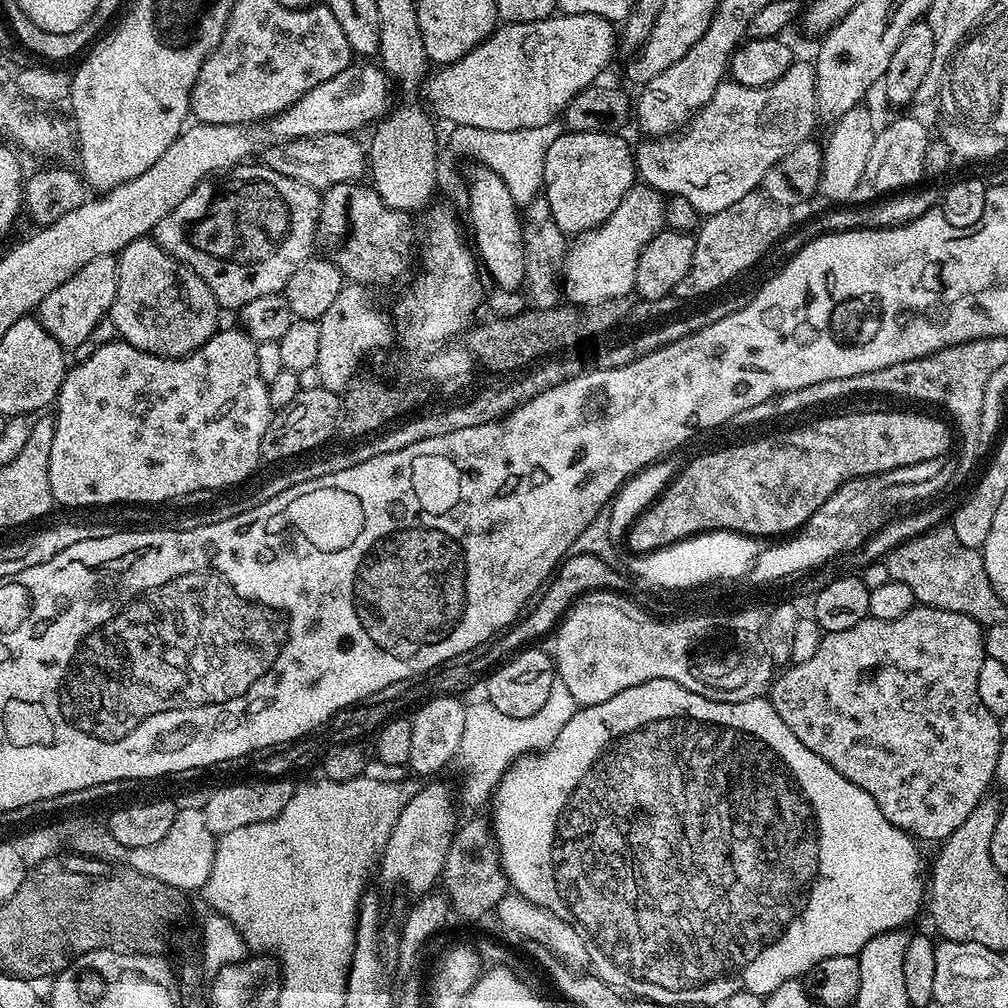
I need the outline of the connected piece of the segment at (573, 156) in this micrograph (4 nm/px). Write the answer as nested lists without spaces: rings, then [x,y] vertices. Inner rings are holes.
[[[565,131],[546,150],[542,199],[550,202],[554,222],[565,234],[579,234],[610,218],[637,183],[634,148],[611,132]]]

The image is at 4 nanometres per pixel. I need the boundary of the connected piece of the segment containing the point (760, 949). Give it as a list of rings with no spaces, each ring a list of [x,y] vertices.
[[[651,680],[650,682],[642,682],[638,686],[630,686],[626,690],[622,690],[622,694],[614,694],[614,698],[610,698],[606,702],[595,704],[589,708],[581,707],[574,714],[574,718],[570,718],[570,722],[566,722],[566,726],[562,726],[562,734],[558,734],[558,738],[549,748],[539,754],[525,754],[516,760],[505,772],[504,777],[500,780],[500,785],[496,787],[494,803],[491,808],[490,823],[496,834],[496,841],[500,847],[500,861],[504,867],[504,873],[508,875],[511,891],[517,896],[524,896],[530,902],[550,910],[550,914],[558,914],[558,918],[562,918],[562,922],[570,922],[574,925],[584,935],[585,940],[590,942],[595,951],[597,948],[598,951],[605,952],[616,963],[615,987],[633,998],[653,1000],[657,1006],[664,1006],[664,1004],[715,1004],[715,1006],[720,1006],[724,1000],[739,992],[754,992],[765,997],[778,986],[782,986],[782,982],[800,980],[815,964],[822,962],[822,958],[834,958],[834,954],[855,956],[860,953],[862,946],[866,946],[866,942],[870,942],[870,938],[874,938],[880,932],[894,932],[908,926],[904,924],[910,923],[919,912],[922,912],[922,905],[926,900],[926,880],[925,877],[924,880],[920,877],[920,852],[916,849],[918,847],[917,841],[907,832],[898,830],[890,822],[886,822],[882,810],[878,810],[878,806],[874,802],[874,798],[870,798],[870,794],[866,794],[858,786],[854,786],[849,780],[842,778],[842,774],[838,774],[838,770],[834,770],[826,762],[822,762],[822,758],[818,758],[818,754],[814,754],[814,750],[806,750],[806,746],[802,746],[802,742],[798,742],[798,738],[794,738],[794,730],[790,730],[790,726],[786,726],[786,722],[782,722],[782,718],[778,718],[771,699],[768,698],[757,698],[746,702],[718,702],[706,698],[702,694],[694,694],[690,690],[686,690],[686,686],[669,680]]]

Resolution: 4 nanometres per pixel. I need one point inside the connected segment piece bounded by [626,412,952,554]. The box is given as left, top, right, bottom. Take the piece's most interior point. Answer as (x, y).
(767, 487)

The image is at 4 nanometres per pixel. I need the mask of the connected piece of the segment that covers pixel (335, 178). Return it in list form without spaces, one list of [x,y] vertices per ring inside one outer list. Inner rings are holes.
[[[318,134],[303,136],[297,140],[281,140],[272,142],[263,149],[263,167],[274,170],[278,174],[286,174],[286,178],[294,178],[306,186],[323,190],[335,184],[350,184],[361,179],[366,172],[366,148],[356,141],[352,134]]]

